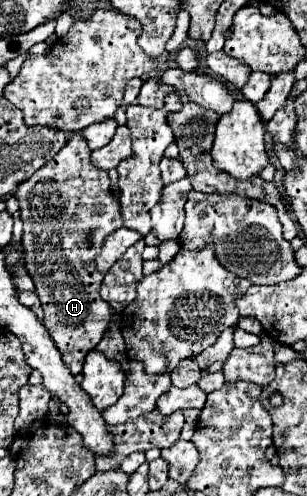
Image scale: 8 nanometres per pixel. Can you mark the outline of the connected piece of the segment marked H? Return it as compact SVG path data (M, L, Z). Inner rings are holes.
M80 131L74 133L52 161L16 189L24 221L24 265L42 301L44 327L62 351L72 375L82 371L86 353L102 341L108 329L112 307L100 299L104 275L94 267L94 259L106 237L124 225L120 205L110 191L108 173L92 165L86 141L80 135ZM92 235L94 245L88 245Z

